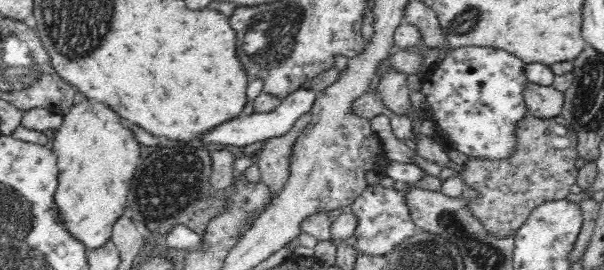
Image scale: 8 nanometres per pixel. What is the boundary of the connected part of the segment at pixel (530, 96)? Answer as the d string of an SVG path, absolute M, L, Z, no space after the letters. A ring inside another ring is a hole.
M528 83L524 91L524 102L529 109L529 116L539 119L551 119L561 116L564 93L553 86Z

